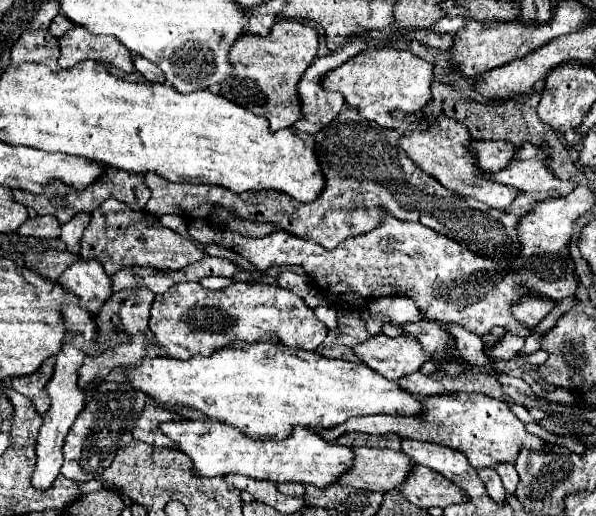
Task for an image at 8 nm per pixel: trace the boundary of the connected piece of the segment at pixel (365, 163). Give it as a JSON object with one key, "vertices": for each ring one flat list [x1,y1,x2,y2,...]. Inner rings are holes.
{"vertices":[[343,109,327,127,323,127,317,135,317,157,323,161,323,171,325,171,325,191,321,193,319,199,315,199,313,203,297,203,291,197,283,195,283,193,275,193,275,191,263,191,263,193,229,193,227,189,221,187,211,187,207,193,207,187,195,185,195,205,193,205,193,185,175,185,155,173,147,173,145,175,145,185,151,191,151,199,147,203,147,211,153,215,165,215,165,213,175,213,179,217,187,219,207,219,209,211,207,207,225,207,229,209,235,217,239,219,249,219,253,223,273,223,279,229,295,235,295,237,307,237,309,241,315,241,319,245,323,245,325,249,335,249,341,241,345,241,347,237,355,237,355,235,363,235,371,229,375,229,377,225,381,225,381,213,387,211,391,217,401,219,401,221,417,221,437,233,443,233,445,237,451,237,453,241,459,243,467,243,471,251,481,253,483,257,503,257,503,255,513,255,519,249,517,237,515,237,515,229,519,219,533,209,533,205,537,205,539,201,551,199,551,197,561,197,571,193,577,183,573,181,561,181,557,179,545,163,545,155,547,149,537,149,531,143,523,143,515,154,511,163,498,172,486,172,485,177,502,185,511,185,519,191,519,195,515,197,511,209,491,209,483,203,475,203,475,199,467,199,467,197,459,197,457,193,451,193,447,189,443,189,443,185,439,185,439,181,435,181,433,177,429,177,427,173,423,173,399,147,399,139,401,133,395,129,385,129,379,127,377,123,371,121,363,121,355,109],[397,195,407,195,407,205,403,205]]}

